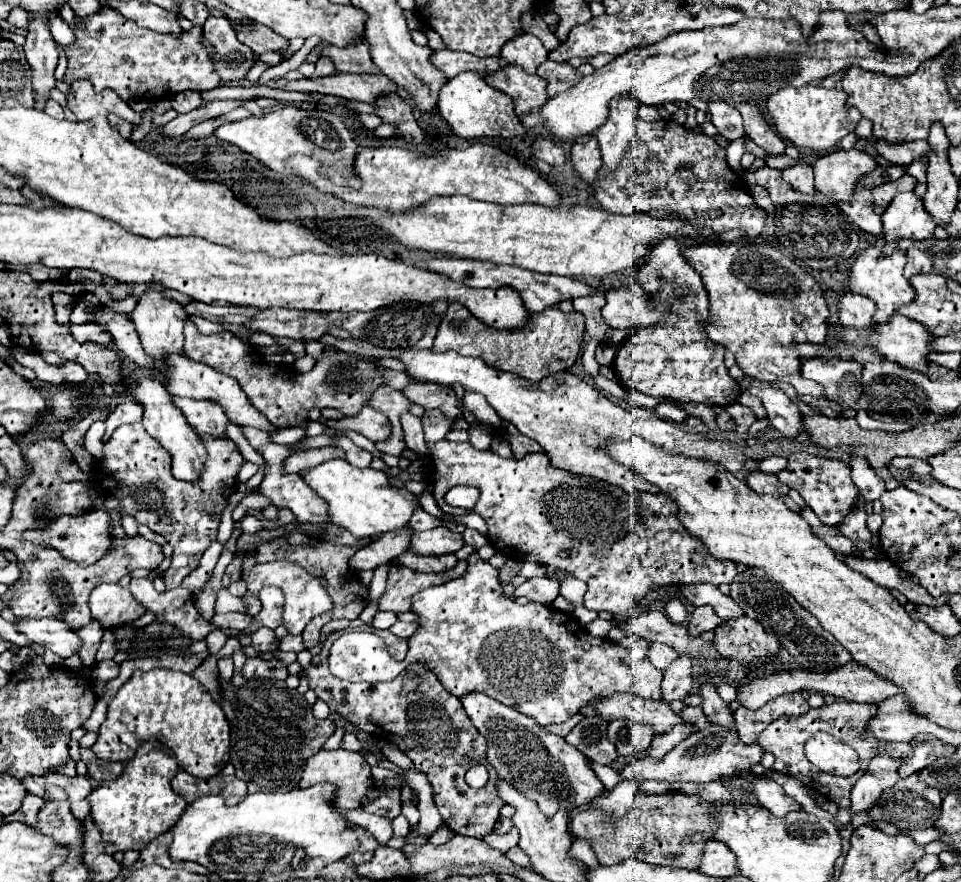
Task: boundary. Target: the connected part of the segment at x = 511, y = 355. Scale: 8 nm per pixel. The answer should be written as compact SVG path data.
M451 302L447 314L439 324L433 350L437 352L455 350L461 356L477 356L483 358L491 368L521 374L523 378L537 382L553 372L561 372L573 366L583 342L583 330L585 330L583 314L577 312L565 314L557 306L531 314L525 328L497 330L477 320L461 302Z

